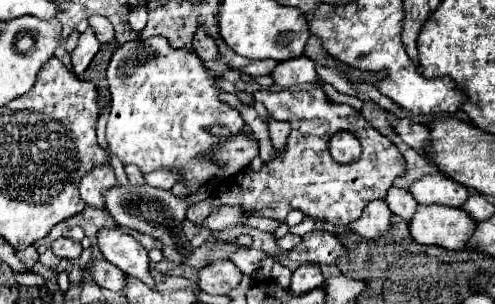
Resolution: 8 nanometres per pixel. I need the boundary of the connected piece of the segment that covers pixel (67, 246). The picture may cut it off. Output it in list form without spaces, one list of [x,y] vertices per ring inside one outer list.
[[[58,238],[56,242],[52,242],[52,252],[60,258],[68,258],[68,260],[74,260],[80,256],[82,252],[82,246],[80,242],[74,242],[70,238]]]

